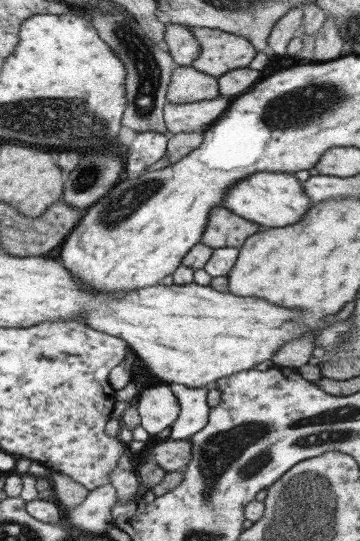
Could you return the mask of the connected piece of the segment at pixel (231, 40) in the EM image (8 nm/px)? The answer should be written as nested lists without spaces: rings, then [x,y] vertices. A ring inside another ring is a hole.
[[[186,27],[199,44],[199,53],[190,66],[211,77],[225,72],[247,68],[255,55],[254,47],[244,37],[204,27]]]

